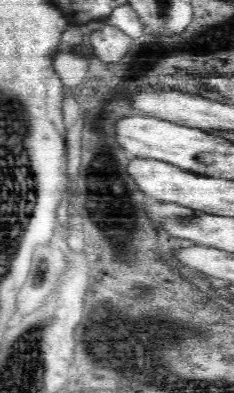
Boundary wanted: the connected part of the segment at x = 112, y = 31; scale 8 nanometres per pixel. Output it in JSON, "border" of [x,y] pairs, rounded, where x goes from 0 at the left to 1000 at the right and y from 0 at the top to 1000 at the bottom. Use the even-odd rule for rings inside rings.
{"border":[[[449,64],[440,74],[385,89],[385,115],[402,122],[402,140],[427,155],[496,160],[547,135],[564,97],[483,64]]]}

